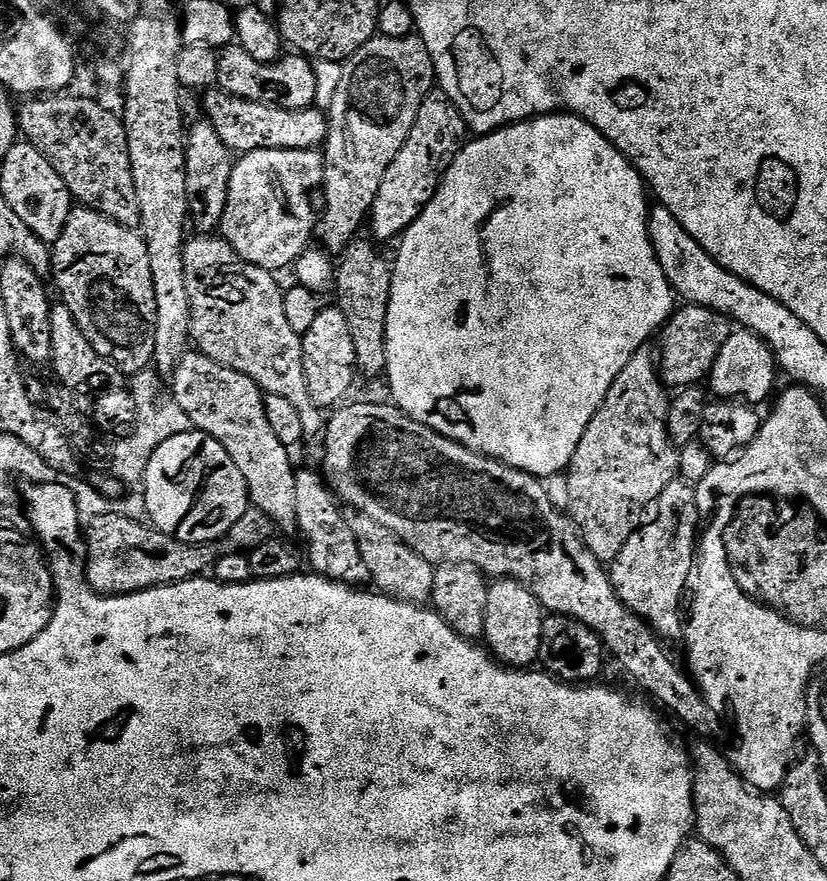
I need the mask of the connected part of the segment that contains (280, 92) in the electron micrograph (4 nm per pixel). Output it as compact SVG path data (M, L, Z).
M235 42L229 44L227 48L219 49L219 53L216 83L225 92L238 98L289 110L311 108L317 103L316 91L320 88L320 80L316 77L317 65L309 57L284 54L280 59L271 62L259 60L254 58L254 54L246 54L246 50L242 50Z

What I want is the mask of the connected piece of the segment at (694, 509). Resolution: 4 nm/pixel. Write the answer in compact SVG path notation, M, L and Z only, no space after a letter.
M679 478L672 480L670 482L670 486L666 486L666 490L662 490L662 494L658 494L656 503L651 505L650 515L647 517L646 522L641 524L638 531L636 531L634 534L630 534L630 539L626 541L626 546L622 546L622 554L618 554L618 558L614 558L612 561L610 561L610 575L612 577L612 584L614 587L616 587L618 598L628 609L630 609L632 613L634 613L635 616L639 616L641 620L645 621L648 627L656 633L657 637L664 642L669 642L668 640L676 640L679 638L679 636L681 639L686 632L686 624L682 619L682 612L680 616L680 599L682 599L684 596L684 587L686 587L687 584L689 587L690 581L694 576L694 561L698 556L698 533L702 528L702 520L700 524L700 519L702 519L702 513L700 507L698 506L698 502L696 501L695 487L689 484L687 480L682 480Z

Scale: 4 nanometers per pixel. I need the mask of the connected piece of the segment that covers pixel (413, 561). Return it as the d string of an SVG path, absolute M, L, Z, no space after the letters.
M348 508L345 509L344 516L350 522L350 530L358 540L358 548L365 559L371 583L383 595L392 596L396 600L427 603L432 597L435 565L422 558L413 548L406 546L392 531L379 525L369 515Z

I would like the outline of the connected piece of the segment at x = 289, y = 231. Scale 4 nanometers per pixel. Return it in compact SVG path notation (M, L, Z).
M264 149L254 150L253 152L245 152L232 165L232 173L230 174L230 190L228 191L228 201L226 202L226 210L222 214L222 222L219 231L228 244L245 259L246 262L253 263L254 266L264 267L268 272L273 274L279 273L279 268L291 269L295 265L296 260L304 252L309 251L310 244L308 239L313 239L314 229L318 224L318 212L312 209L312 191L319 189L324 182L324 157L317 149Z

